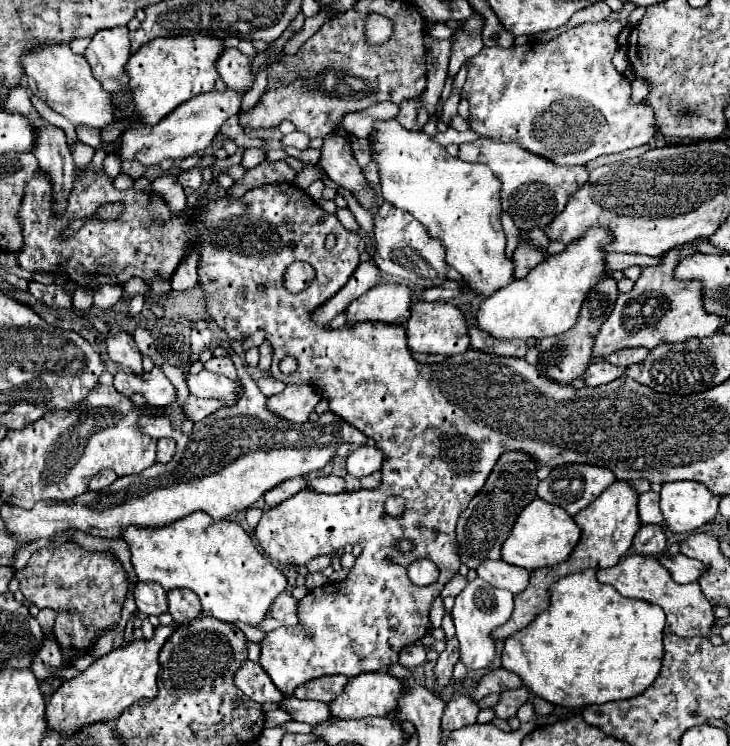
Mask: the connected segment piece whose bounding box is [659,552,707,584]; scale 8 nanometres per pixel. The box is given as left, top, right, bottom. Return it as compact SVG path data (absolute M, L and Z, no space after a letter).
M681 552L671 556L671 558L659 556L659 560L663 562L663 566L667 566L667 570L673 576L673 580L677 580L679 584L697 582L705 574L705 570L707 570L707 566L703 562L699 562L695 558L689 558L685 554L681 554Z

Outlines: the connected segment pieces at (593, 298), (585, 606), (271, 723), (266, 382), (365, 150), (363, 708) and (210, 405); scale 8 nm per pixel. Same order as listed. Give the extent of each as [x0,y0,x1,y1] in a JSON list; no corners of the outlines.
[[537,278,617,384],[501,568,665,708],[264,709,292,728],[257,376,285,396],[346,135,372,167],[329,672,407,718],[185,396,225,422]]

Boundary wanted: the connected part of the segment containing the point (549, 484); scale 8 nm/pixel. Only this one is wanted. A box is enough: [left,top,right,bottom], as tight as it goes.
[537,464,613,516]

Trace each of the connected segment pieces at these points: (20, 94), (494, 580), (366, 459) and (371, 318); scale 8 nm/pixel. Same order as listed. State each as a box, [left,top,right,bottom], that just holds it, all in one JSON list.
[[3,86,37,120],[477,560,531,594],[347,446,383,476],[345,284,411,326]]

